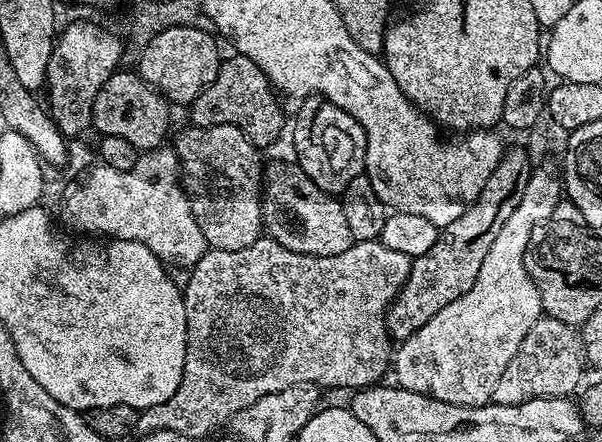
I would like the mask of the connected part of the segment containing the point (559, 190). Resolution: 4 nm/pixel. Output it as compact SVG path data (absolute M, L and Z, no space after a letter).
M532 170L529 185L521 197L521 205L513 209L513 214L501 225L501 233L489 248L489 254L481 265L481 273L477 273L477 281L473 281L473 289L465 293L465 297L457 297L457 301L445 305L441 313L429 317L417 333L398 344L393 355L394 382L413 393L421 393L446 403L460 403L463 407L482 407L493 400L493 389L497 389L497 381L501 373L509 366L509 361L517 357L517 349L521 349L521 341L525 341L525 333L533 329L533 325L544 314L541 305L541 293L537 285L529 277L525 269L525 253L529 245L529 237L533 237L533 229L541 225L557 209L564 198L565 187L560 176L551 171Z

